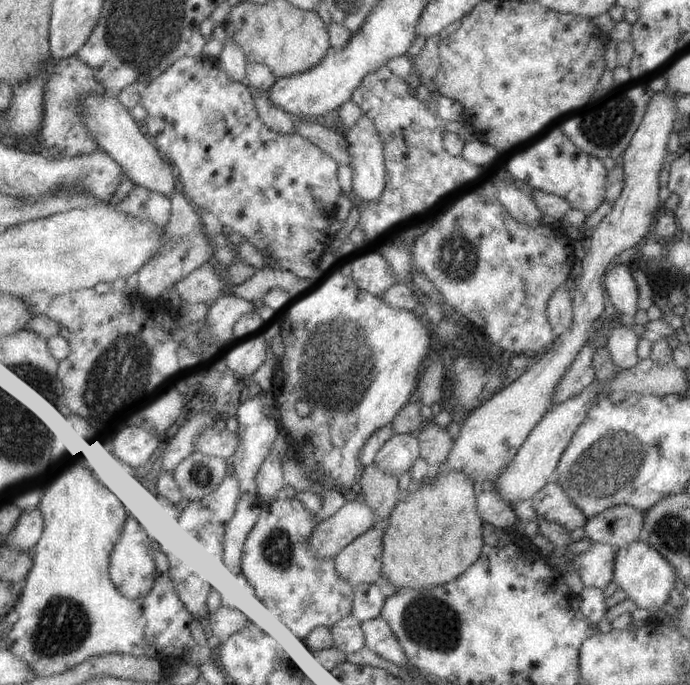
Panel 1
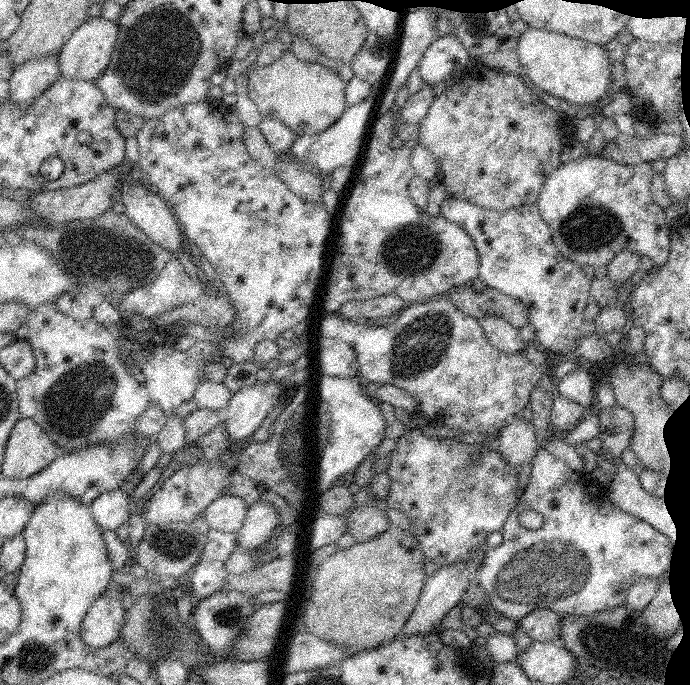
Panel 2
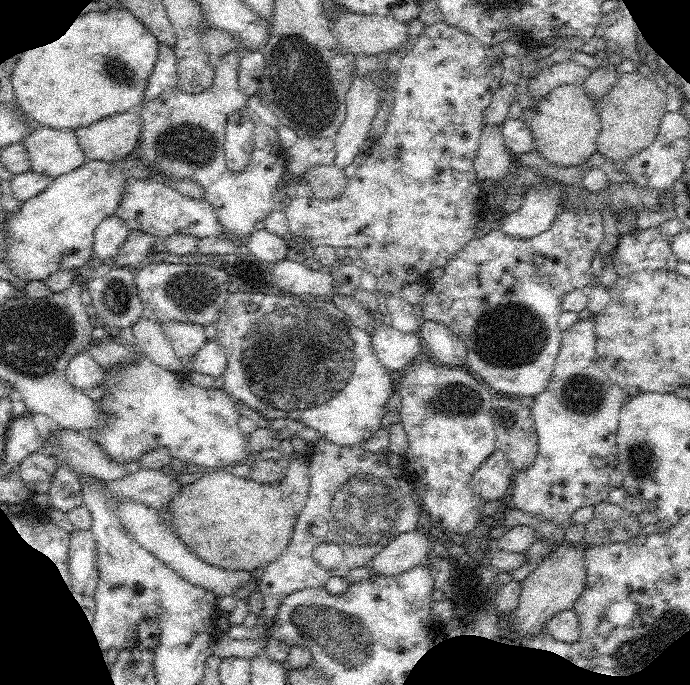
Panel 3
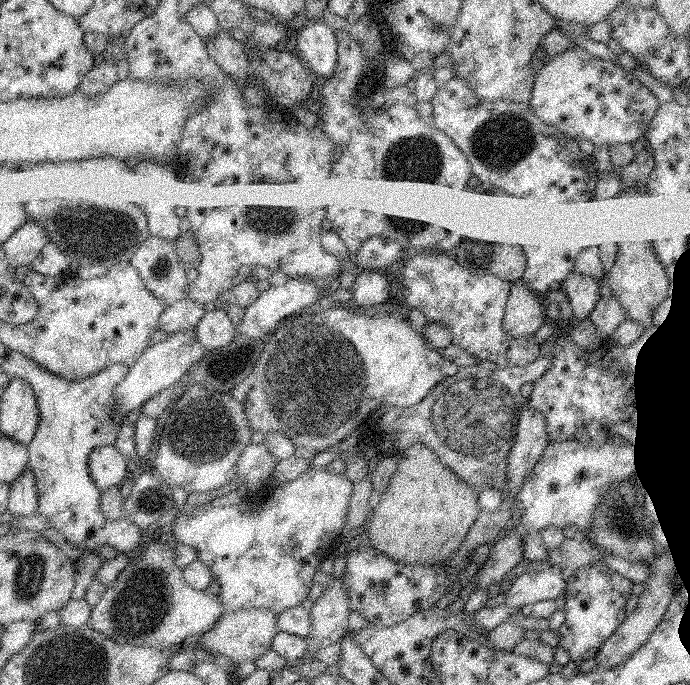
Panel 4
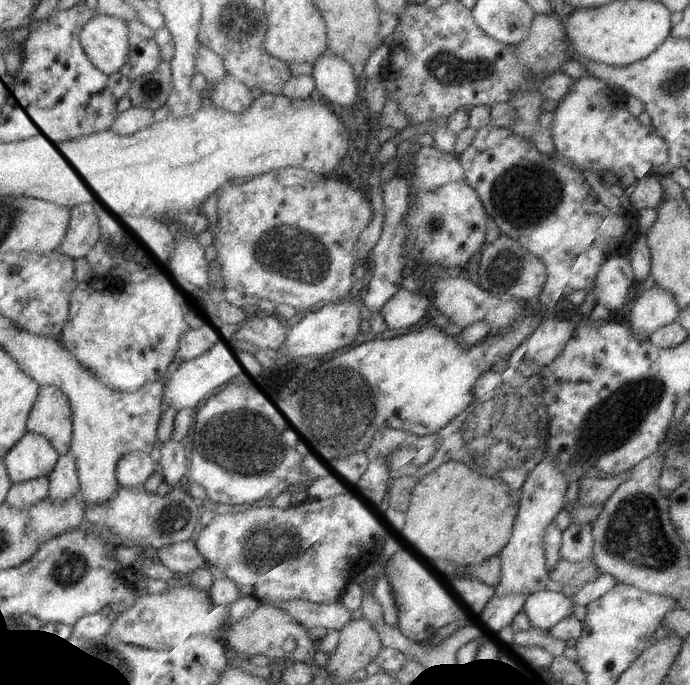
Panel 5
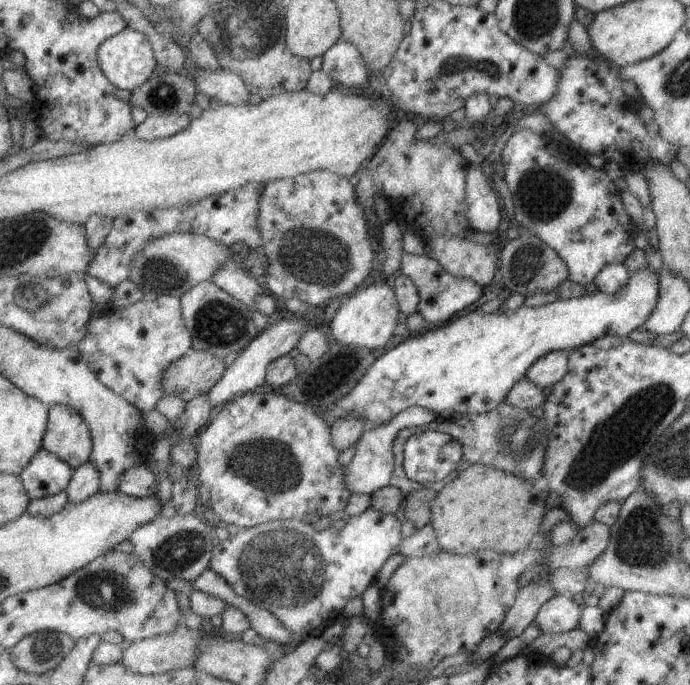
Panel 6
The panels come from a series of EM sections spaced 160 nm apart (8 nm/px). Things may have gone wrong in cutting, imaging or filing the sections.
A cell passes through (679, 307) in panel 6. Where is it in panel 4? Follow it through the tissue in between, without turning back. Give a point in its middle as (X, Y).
(606, 315)

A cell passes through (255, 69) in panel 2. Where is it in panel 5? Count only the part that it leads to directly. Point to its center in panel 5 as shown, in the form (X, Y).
(297, 33)

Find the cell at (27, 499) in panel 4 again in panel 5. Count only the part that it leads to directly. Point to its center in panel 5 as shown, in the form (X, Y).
(65, 482)

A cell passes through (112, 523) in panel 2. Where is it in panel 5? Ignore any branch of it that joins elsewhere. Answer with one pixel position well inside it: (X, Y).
(136, 468)

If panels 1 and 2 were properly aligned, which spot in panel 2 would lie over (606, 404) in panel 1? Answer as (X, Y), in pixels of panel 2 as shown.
(549, 515)

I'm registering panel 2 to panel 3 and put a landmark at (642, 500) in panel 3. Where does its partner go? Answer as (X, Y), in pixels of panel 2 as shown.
(622, 249)

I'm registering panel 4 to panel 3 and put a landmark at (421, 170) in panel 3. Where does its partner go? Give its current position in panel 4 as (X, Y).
(227, 148)

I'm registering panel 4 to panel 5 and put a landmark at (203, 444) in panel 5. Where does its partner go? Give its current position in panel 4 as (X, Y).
(169, 431)

